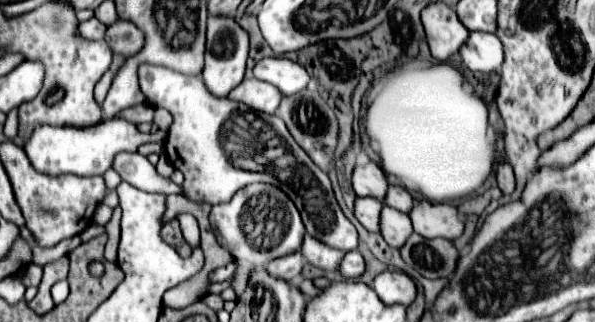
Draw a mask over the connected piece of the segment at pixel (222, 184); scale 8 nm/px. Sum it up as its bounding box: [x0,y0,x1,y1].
[138,65,358,251]

